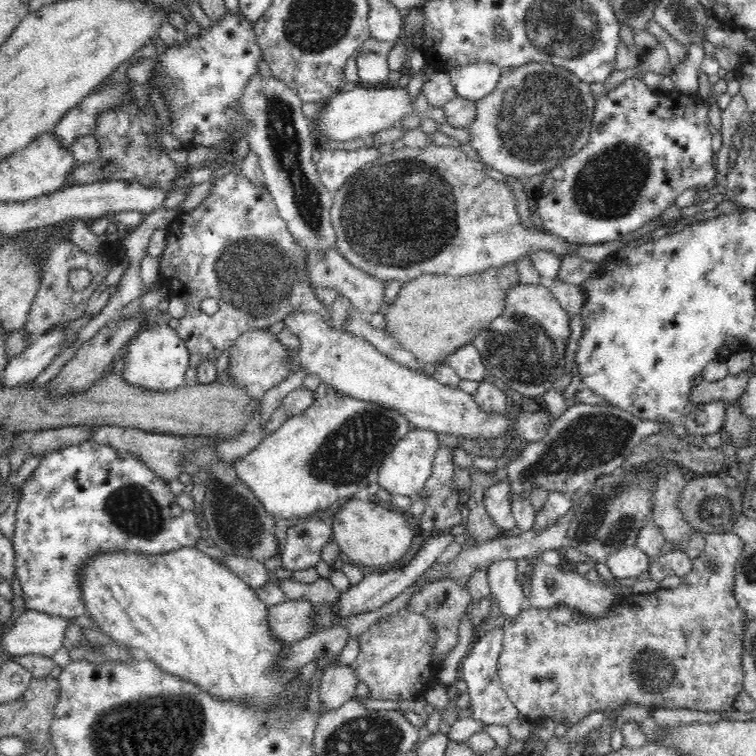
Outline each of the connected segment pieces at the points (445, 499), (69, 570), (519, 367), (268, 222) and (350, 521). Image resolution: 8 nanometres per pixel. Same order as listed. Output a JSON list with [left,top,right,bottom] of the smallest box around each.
[[418,446,462,533],[12,441,201,619],[472,282,570,397],[154,162,331,362],[332,498,417,568]]

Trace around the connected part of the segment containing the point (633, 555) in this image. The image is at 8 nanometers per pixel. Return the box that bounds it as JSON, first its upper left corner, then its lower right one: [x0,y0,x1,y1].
[607,546,649,578]

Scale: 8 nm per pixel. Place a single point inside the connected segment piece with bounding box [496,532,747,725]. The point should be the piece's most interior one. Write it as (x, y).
(680, 648)

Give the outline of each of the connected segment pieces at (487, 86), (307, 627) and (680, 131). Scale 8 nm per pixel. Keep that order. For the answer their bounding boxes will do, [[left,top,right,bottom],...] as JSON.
[[446,62,501,101],[266,599,314,645],[532,77,716,244]]

